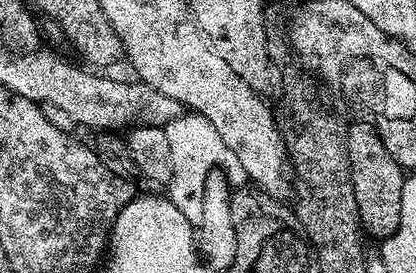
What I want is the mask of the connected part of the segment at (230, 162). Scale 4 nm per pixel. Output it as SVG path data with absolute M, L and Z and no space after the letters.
M188 111L164 126L168 135L168 148L172 151L172 179L168 182L168 196L172 204L180 207L184 219L191 223L201 222L204 215L204 179L214 170L226 176L231 186L242 187L248 178L244 167L240 167L240 159L228 151L224 139L220 139L216 127L208 123L199 113Z

